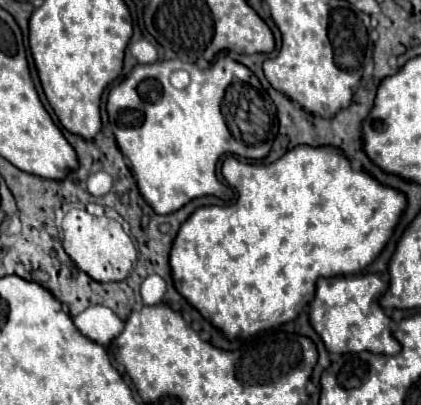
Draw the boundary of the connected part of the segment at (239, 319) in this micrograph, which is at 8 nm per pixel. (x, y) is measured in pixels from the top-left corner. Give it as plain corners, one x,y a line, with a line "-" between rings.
297,146
293,150
289,150
283,158
279,158
277,162
269,164
269,166
255,166
255,164
247,164
247,162
239,162
233,156
227,156
223,162
223,168
227,170
227,182
231,186
237,186
239,192
239,200
235,206
227,206
227,208
197,208
179,228
173,246
171,246
171,254
169,254
169,266
171,266
171,278
173,284
177,288
177,292
193,306
197,308
203,318
223,332
223,336
229,342
235,340
243,340
249,338
261,330
271,330
273,326
281,326
289,320
295,320
297,314
313,300
313,292
315,292
315,282
317,278
335,278
335,276
351,276
351,274
359,274
365,266
369,266
379,252
383,250
383,246
387,244
387,240
393,234
393,228
399,222
399,216
405,208
405,196
381,186
379,182
375,182
371,176
367,176
365,172
353,172
349,160
341,154
341,150
329,150
329,148
309,148
309,146

